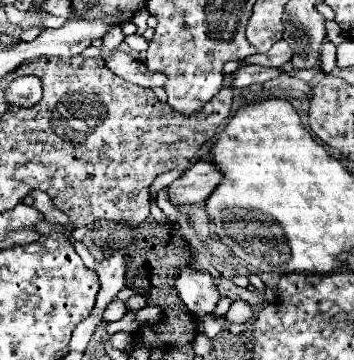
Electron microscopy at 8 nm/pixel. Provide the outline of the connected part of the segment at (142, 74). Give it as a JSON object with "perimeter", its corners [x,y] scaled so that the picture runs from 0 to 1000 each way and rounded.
{"perimeter":[[[325,142],[325,147],[308,153],[308,158],[297,153],[291,164],[297,164],[302,186],[308,186],[325,208],[336,208],[336,214],[381,231],[381,236],[404,236],[404,242],[460,242],[460,236],[472,231],[472,219],[477,219],[472,208],[460,208],[460,203],[449,203],[449,197],[438,197],[438,203],[421,197],[410,175],[398,175],[393,164],[381,164],[381,158],[364,153],[364,147],[336,147],[336,142]]]}

